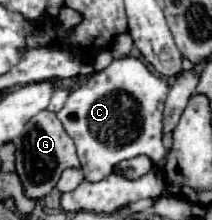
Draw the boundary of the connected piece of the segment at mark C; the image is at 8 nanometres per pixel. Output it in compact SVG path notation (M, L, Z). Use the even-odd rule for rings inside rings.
M134 57L112 61L110 67L94 73L84 85L70 93L56 115L78 149L86 181L102 181L114 173L120 161L138 155L150 157L152 165L158 167L166 155L162 145L162 109L166 93L168 83Z

